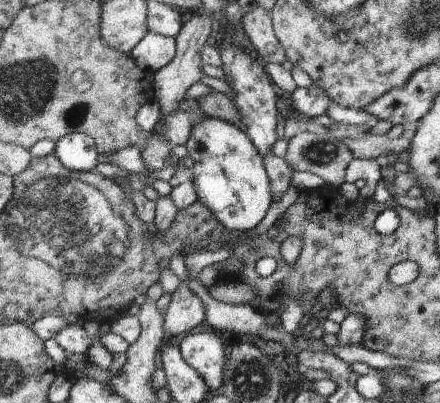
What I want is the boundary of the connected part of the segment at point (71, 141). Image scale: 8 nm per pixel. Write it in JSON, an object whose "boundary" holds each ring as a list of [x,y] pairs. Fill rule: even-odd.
{"boundary":[[[73,133],[56,141],[54,154],[71,171],[91,172],[99,164],[95,141],[83,133]]]}

